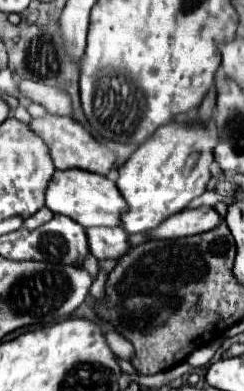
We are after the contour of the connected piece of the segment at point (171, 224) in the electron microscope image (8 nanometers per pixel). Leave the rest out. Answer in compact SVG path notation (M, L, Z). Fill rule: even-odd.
M201 206L201 208L185 208L173 216L169 216L167 220L163 220L163 224L159 224L159 228L151 230L149 236L155 240L171 240L171 238L183 238L183 236L193 236L193 234L201 234L207 232L211 228L215 228L219 222L223 222L221 214L211 208L211 206Z

